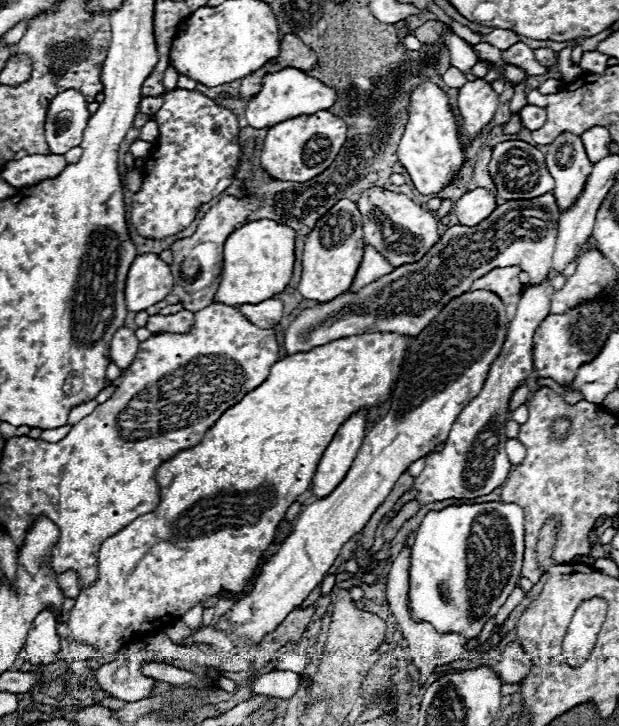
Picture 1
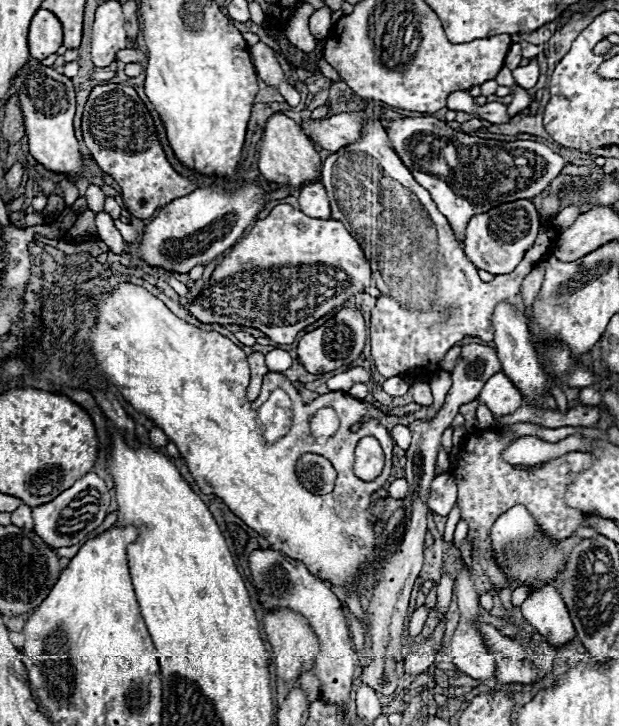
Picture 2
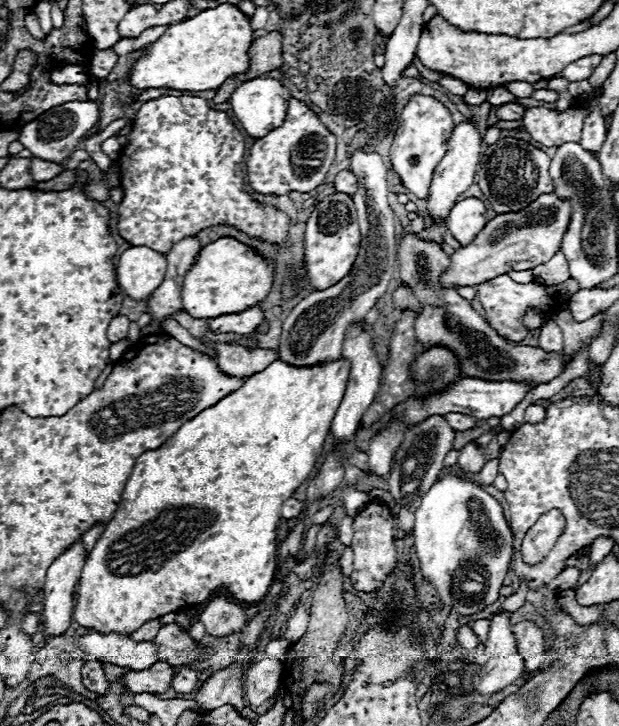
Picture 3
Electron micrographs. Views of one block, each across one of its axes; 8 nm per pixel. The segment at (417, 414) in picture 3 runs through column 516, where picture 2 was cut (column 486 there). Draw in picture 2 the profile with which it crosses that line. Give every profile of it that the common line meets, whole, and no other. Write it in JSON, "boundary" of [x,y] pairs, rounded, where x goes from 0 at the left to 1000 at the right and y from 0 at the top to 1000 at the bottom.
{"boundary":[[[801,512],[782,529],[772,551],[779,551],[795,565],[795,570],[814,573],[830,567],[843,556],[843,543],[814,512]]]}

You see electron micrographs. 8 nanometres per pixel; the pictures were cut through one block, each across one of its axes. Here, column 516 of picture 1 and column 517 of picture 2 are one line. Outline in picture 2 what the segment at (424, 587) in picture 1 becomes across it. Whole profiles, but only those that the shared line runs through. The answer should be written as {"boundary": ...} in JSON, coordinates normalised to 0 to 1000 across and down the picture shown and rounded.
{"boundary":[[[830,697],[821,705],[814,705],[795,725],[792,733],[795,755],[805,777],[811,782],[821,782],[824,804],[837,802],[837,807],[859,807],[879,810],[879,804],[901,807],[901,793],[911,782],[911,763],[901,758],[901,747],[889,747],[866,725],[859,711],[847,697]]]}

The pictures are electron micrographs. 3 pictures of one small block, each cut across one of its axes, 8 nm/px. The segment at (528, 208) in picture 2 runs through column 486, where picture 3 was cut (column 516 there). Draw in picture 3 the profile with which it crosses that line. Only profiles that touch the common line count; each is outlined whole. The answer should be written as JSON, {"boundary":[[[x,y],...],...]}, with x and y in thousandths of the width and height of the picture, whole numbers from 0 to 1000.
{"boundary":[[[895,264],[869,270],[853,287],[840,292],[801,295],[785,311],[772,320],[772,325],[756,336],[733,344],[727,353],[724,372],[711,380],[717,397],[743,397],[743,394],[769,394],[801,380],[821,377],[824,372],[859,372],[872,364],[882,364],[901,344],[911,328],[911,320],[921,309],[924,284],[921,278],[901,275]]]}

